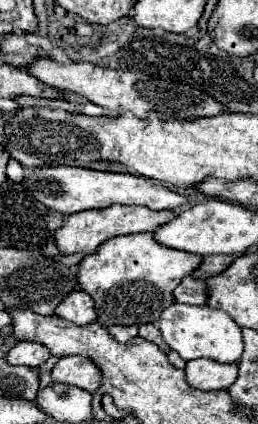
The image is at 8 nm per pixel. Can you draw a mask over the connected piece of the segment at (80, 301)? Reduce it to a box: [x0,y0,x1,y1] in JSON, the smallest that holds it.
[55,290,97,326]

